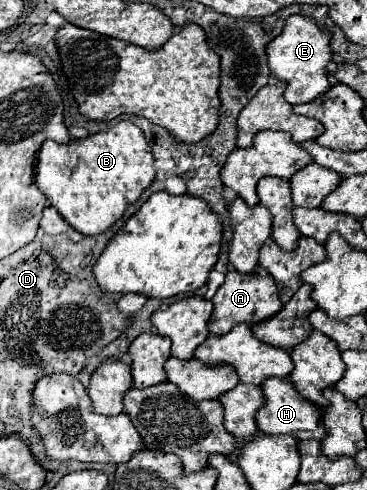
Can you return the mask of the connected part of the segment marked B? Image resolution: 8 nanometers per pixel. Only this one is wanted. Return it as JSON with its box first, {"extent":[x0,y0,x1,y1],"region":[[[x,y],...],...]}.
{"extent":[35,121,157,235],"region":[[[121,121],[109,131],[101,131],[97,135],[89,135],[87,139],[71,141],[67,145],[45,141],[39,155],[37,155],[37,167],[35,167],[35,183],[37,187],[47,195],[49,205],[59,211],[59,215],[81,235],[99,235],[105,233],[113,223],[117,223],[129,205],[133,205],[147,187],[157,177],[157,169],[153,165],[151,147],[147,145],[143,131],[133,125],[131,121]]]}

